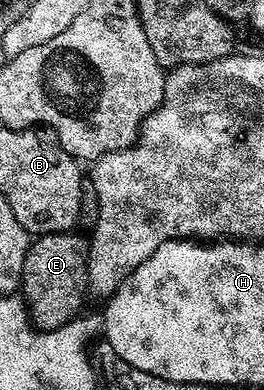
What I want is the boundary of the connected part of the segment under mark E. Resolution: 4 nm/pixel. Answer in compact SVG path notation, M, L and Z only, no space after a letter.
M78 232L39 234L24 256L20 297L30 312L30 321L40 330L59 330L73 323L82 301L88 298L90 243Z

